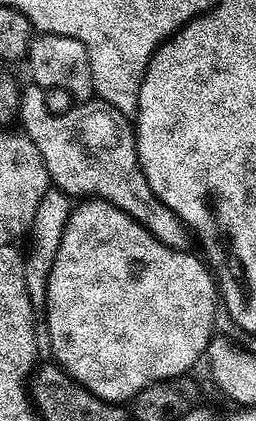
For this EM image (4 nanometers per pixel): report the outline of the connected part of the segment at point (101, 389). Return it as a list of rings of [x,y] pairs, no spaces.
[[[85,198],[81,204],[70,211],[67,218],[67,226],[63,230],[63,242],[59,242],[59,254],[55,254],[55,262],[51,266],[51,274],[47,282],[47,294],[45,295],[45,328],[49,331],[49,348],[53,351],[52,359],[61,365],[75,382],[82,384],[87,391],[104,400],[114,402],[129,402],[139,395],[142,390],[152,384],[158,384],[160,380],[169,380],[173,376],[183,376],[190,371],[189,367],[206,355],[209,341],[215,336],[213,323],[219,316],[219,289],[217,281],[206,261],[200,255],[192,256],[189,250],[172,248],[159,242],[147,229],[136,221],[135,218],[124,213],[119,207],[110,201],[96,198]]]

